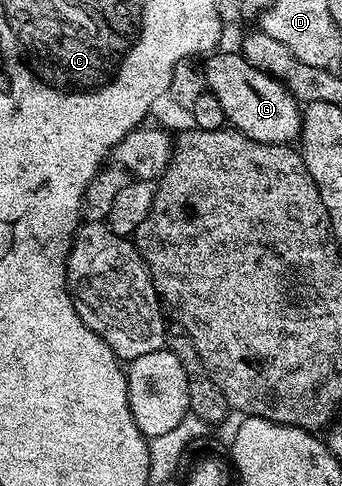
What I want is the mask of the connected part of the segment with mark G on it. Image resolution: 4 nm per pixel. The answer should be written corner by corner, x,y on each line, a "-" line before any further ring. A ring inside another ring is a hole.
216,50
203,61
207,91
222,102
224,119
237,132
246,134
258,142
291,145
299,137
302,119
301,105
289,94
281,80
250,66
239,51
220,52

